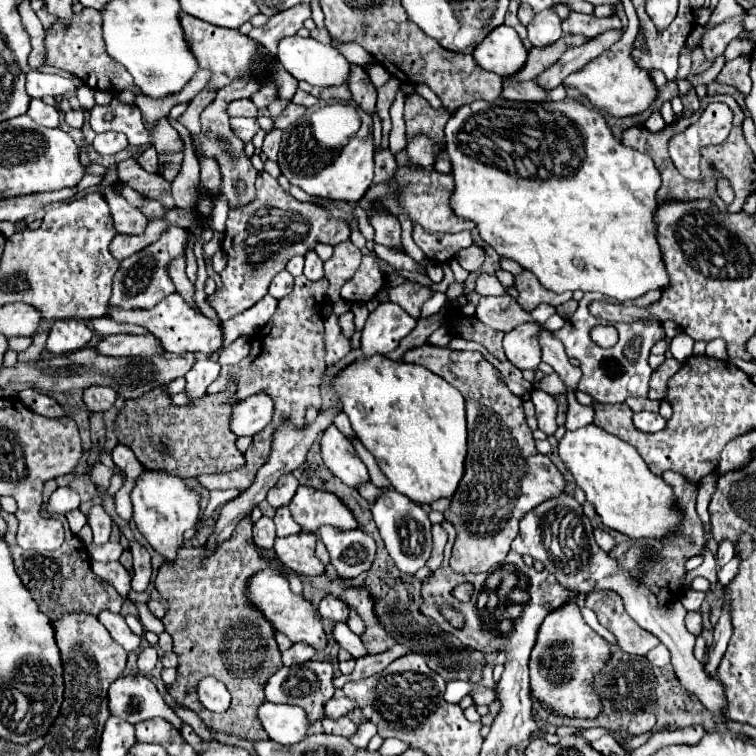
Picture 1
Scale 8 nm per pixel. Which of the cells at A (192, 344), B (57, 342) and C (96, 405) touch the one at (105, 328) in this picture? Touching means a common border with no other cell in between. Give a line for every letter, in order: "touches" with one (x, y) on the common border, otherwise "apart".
A: touches (125, 323)
B: touches (90, 327)
C: apart

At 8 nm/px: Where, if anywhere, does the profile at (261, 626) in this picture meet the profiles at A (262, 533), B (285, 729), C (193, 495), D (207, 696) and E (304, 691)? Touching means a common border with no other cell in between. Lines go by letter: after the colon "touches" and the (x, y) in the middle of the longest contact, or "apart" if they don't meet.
A: touches (252, 535)
B: touches (260, 721)
C: touches (175, 555)
D: touches (223, 685)
E: touches (267, 680)

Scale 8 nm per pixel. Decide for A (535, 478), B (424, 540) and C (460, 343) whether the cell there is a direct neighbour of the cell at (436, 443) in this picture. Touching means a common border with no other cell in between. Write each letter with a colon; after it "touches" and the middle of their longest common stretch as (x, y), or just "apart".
A: touches (464, 412)
B: touches (405, 495)
C: apart

